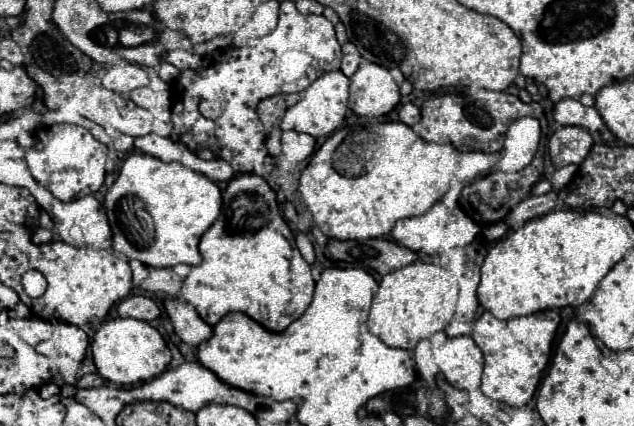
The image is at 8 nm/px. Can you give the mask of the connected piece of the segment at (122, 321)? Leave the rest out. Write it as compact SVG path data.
M112 318L106 320L92 338L92 358L98 374L114 384L136 384L146 382L160 374L170 362L170 350L156 328L136 318Z

